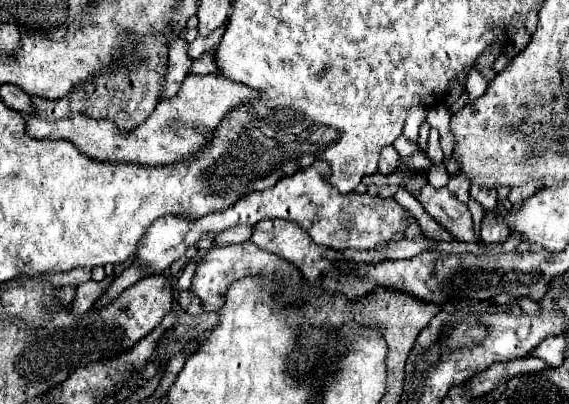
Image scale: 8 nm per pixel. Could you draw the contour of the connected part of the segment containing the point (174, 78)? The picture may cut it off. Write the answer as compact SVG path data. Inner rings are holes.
M176 38L174 42L170 42L170 56L166 62L166 76L164 76L160 100L172 98L178 92L180 84L188 76L190 66L192 66L192 60L186 54L186 40Z

